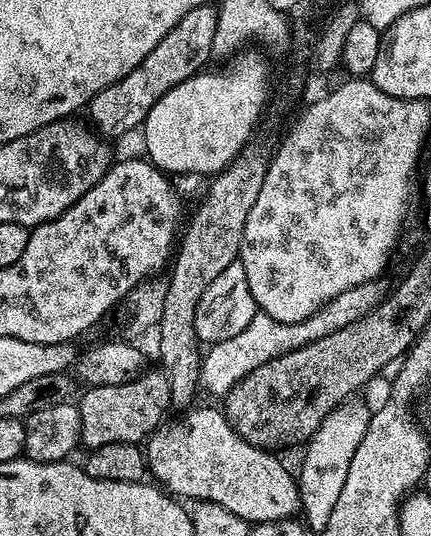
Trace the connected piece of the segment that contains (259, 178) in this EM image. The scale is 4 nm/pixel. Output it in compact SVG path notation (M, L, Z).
M253 150L242 151L235 157L235 161L231 161L231 165L208 180L205 200L198 205L197 212L190 219L188 216L171 259L170 275L165 283L166 301L159 324L161 340L157 343L157 351L161 354L159 367L169 382L169 401L174 408L192 408L195 403L193 398L199 395L203 351L193 329L195 305L199 305L199 297L207 293L207 285L211 285L211 281L215 281L215 277L219 277L227 265L238 262L247 213L251 213L251 205L255 205L255 197L259 197L259 189L263 189L263 177L267 177L270 156Z

